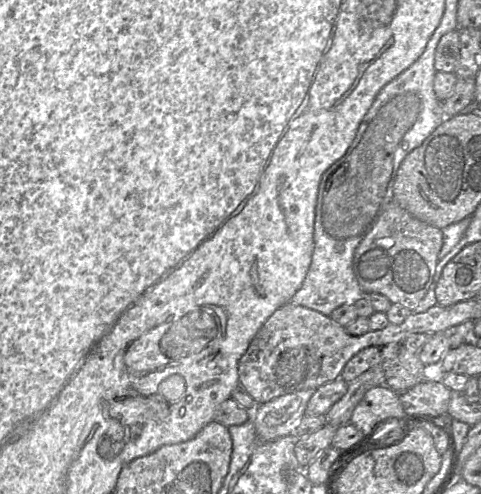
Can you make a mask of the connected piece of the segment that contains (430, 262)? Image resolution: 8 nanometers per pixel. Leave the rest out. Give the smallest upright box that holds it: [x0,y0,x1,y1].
[355,201,442,312]

